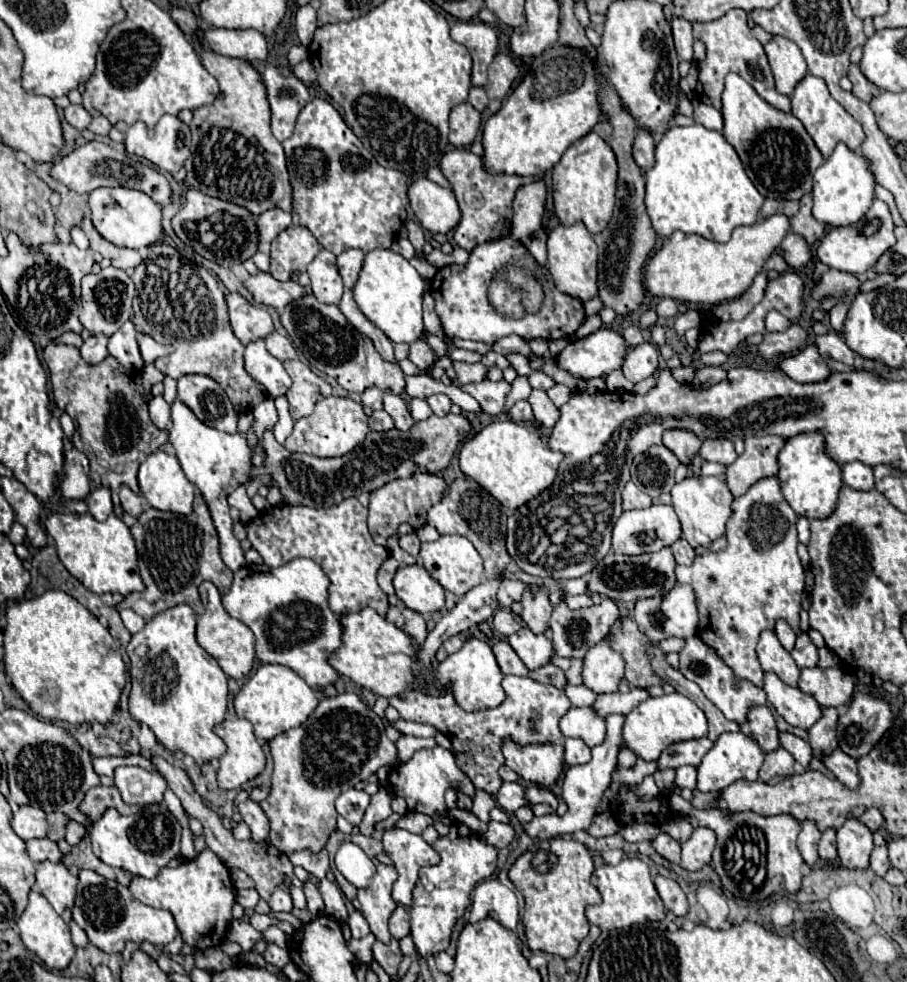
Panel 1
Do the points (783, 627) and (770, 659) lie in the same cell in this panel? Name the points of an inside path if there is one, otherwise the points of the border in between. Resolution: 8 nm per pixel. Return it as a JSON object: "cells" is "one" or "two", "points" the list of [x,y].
{"cells":"two","points":[[774,630],[783,648],[790,651]]}

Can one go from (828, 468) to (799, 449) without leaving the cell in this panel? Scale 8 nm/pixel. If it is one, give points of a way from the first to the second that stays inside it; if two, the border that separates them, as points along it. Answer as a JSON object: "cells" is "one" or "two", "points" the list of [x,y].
{"cells":"one","points":[[813,469]]}

